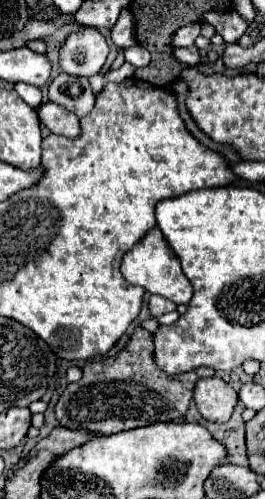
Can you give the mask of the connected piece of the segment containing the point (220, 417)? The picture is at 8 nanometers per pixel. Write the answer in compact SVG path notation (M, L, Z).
M221 377L199 379L193 391L193 399L201 417L215 423L227 423L233 413L233 407L237 405L235 389Z

